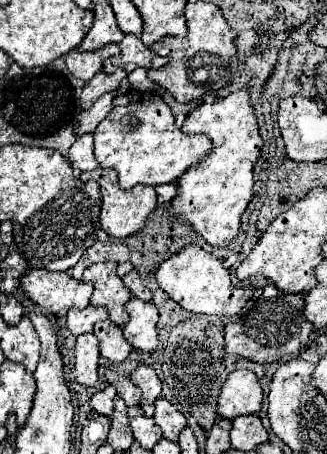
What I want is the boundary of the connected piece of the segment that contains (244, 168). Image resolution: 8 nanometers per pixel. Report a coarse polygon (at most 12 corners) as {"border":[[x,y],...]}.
{"border":[[248,91],[192,111],[214,149],[168,215],[226,247],[252,199],[262,139]]}

